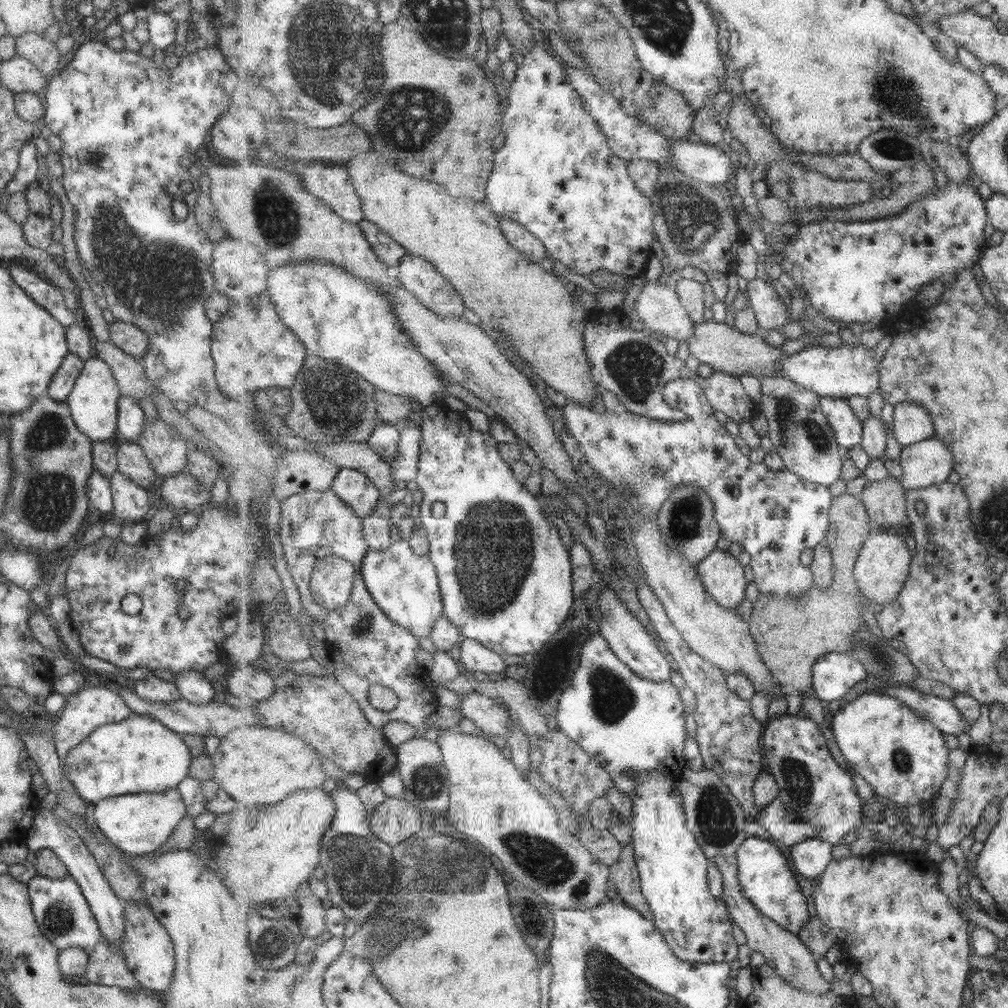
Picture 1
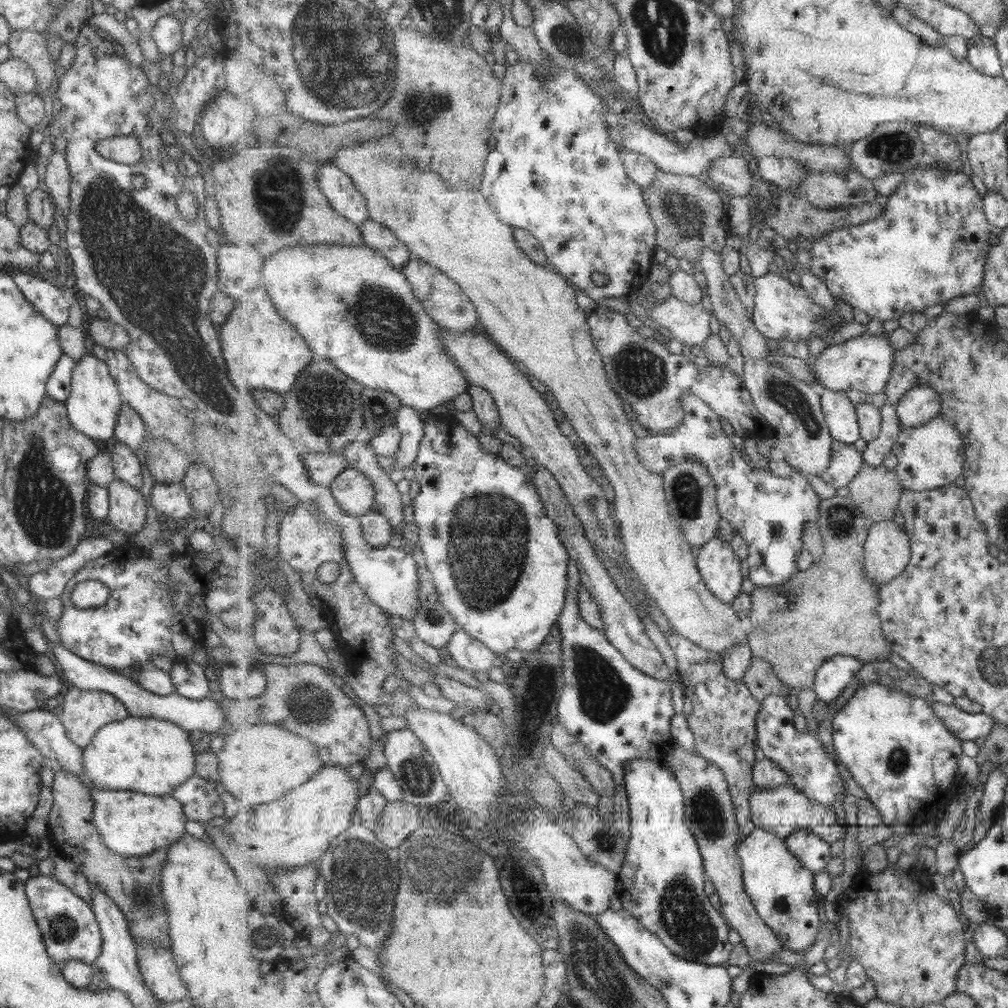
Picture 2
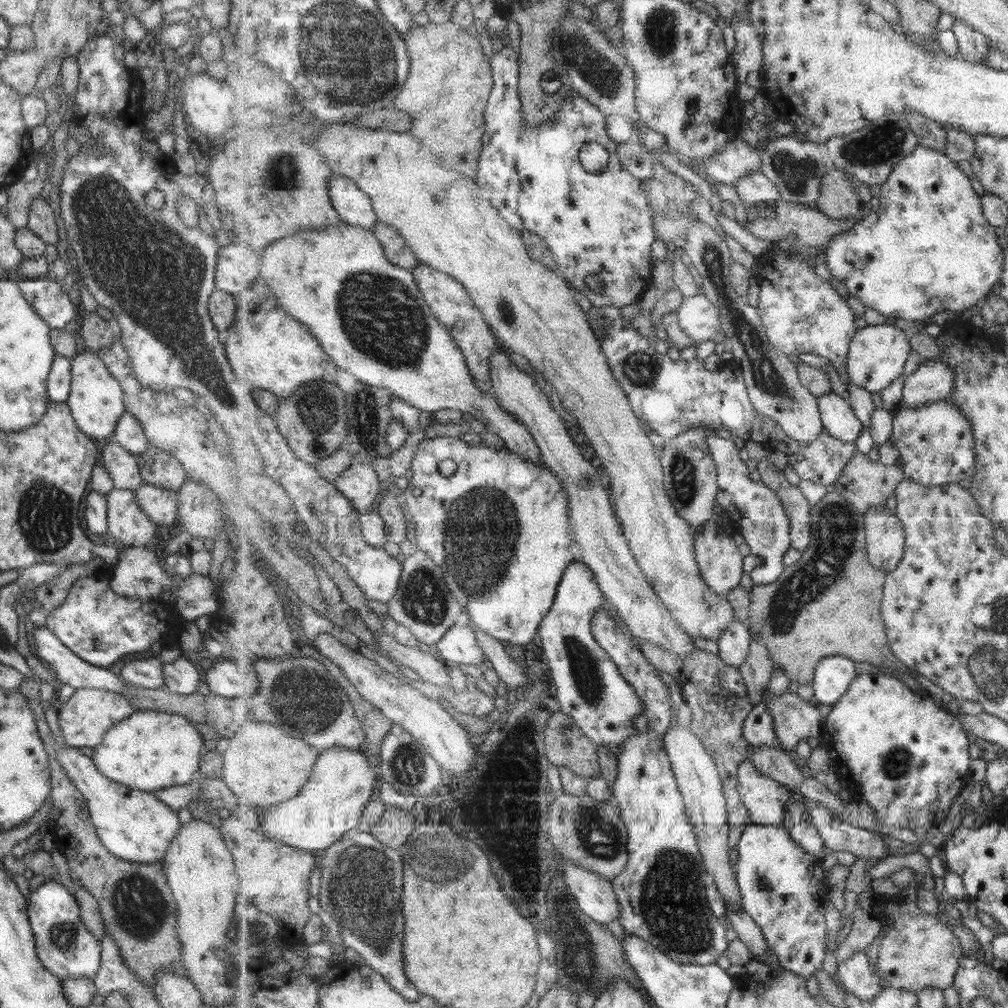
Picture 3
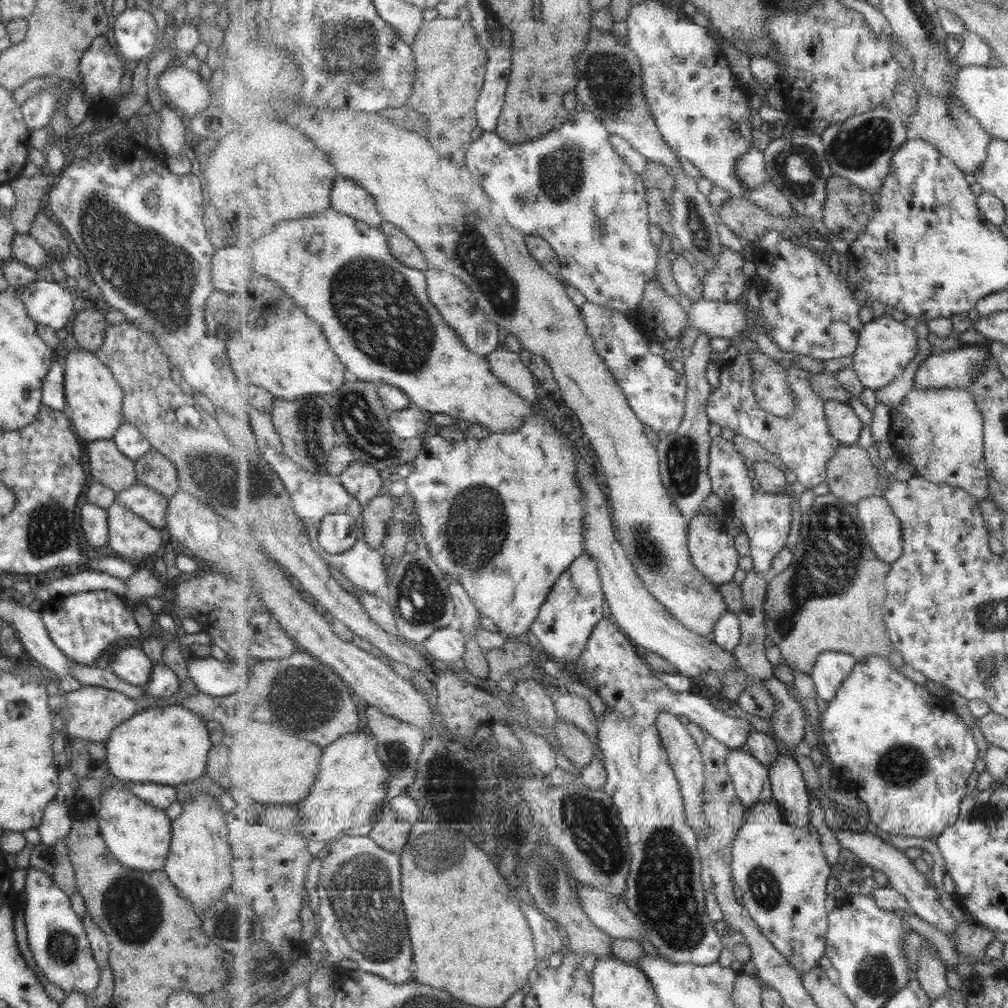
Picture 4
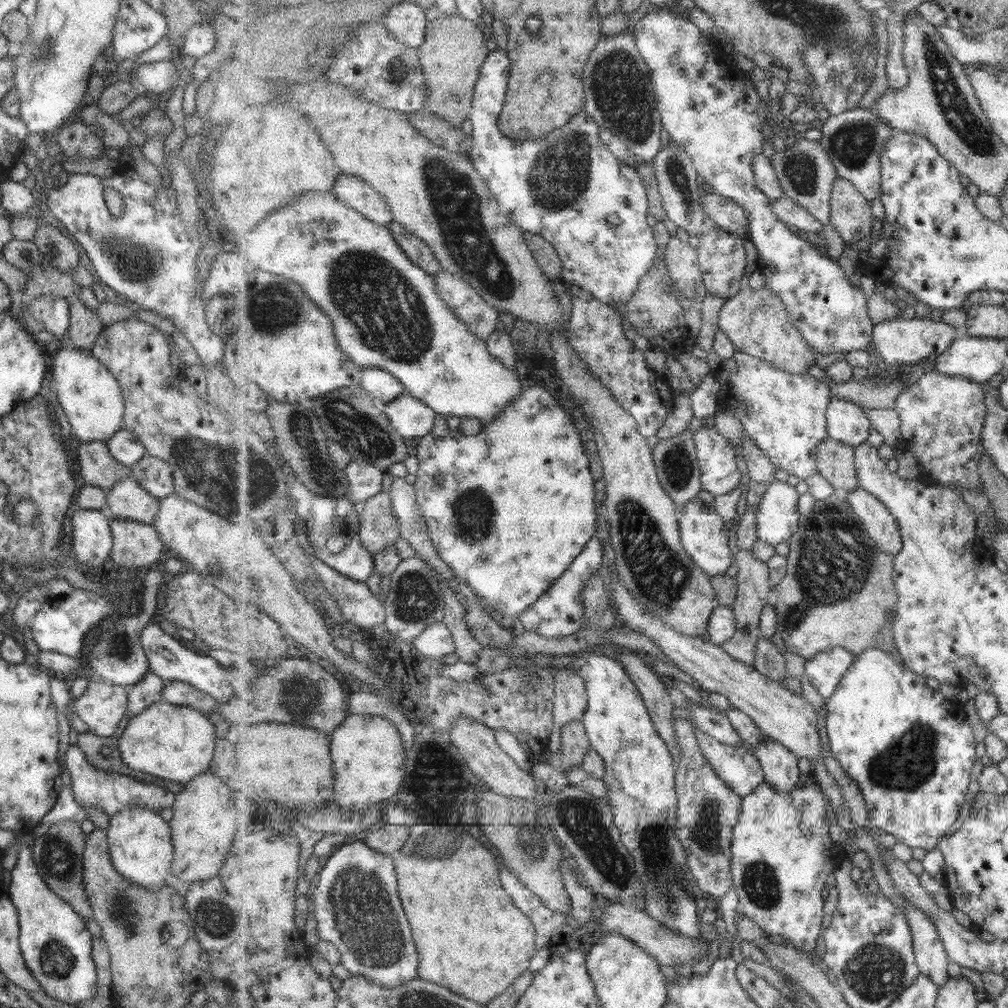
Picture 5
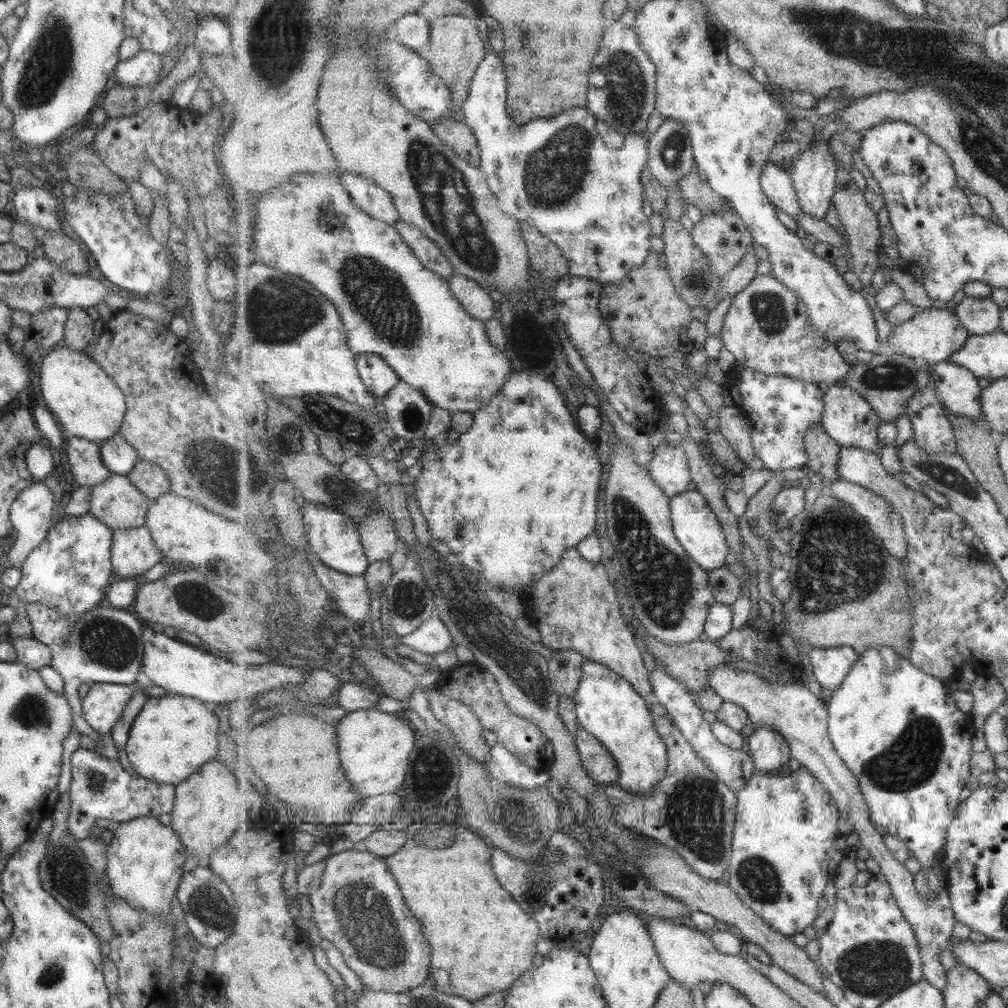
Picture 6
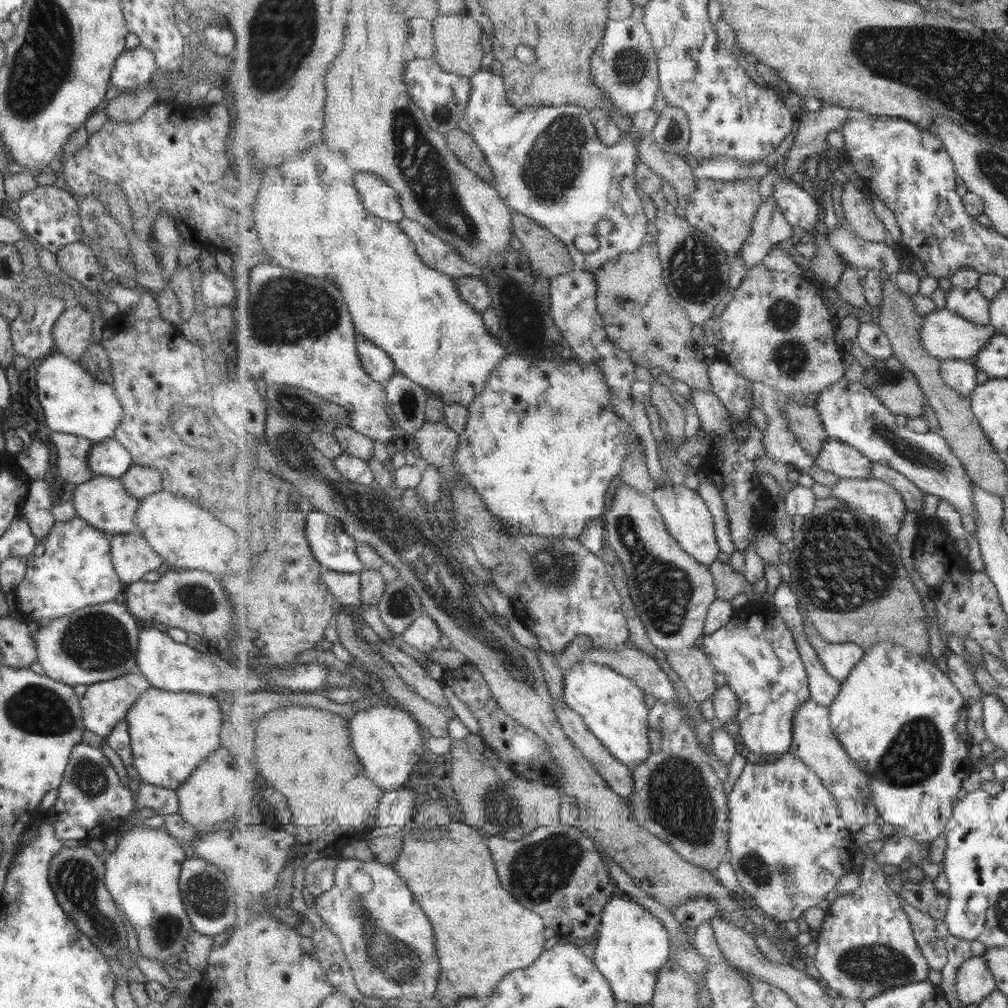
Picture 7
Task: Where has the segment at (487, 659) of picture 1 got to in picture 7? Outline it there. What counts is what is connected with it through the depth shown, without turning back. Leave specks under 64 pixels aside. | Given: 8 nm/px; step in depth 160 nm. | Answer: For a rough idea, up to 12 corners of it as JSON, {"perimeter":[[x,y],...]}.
{"perimeter":[[428,614],[401,638],[419,652],[440,649],[442,630]]}

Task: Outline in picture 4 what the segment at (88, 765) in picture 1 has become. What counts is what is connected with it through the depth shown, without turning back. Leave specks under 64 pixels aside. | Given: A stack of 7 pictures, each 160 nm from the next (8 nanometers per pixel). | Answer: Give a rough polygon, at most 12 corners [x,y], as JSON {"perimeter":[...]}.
{"perimeter":[[183,706],[143,708],[105,741],[118,781],[196,782],[212,746]]}

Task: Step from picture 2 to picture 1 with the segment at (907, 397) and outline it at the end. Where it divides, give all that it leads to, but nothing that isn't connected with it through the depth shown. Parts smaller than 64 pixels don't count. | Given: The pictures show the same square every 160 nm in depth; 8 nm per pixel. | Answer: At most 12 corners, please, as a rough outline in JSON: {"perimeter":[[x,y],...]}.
{"perimeter":[[917,401],[894,405],[894,432],[907,446],[936,436]]}

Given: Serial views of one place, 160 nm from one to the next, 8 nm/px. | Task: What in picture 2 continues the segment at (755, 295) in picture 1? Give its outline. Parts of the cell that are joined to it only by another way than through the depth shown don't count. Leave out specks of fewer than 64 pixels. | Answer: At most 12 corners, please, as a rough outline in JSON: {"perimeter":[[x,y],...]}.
{"perimeter":[[780,273],[756,278],[753,321],[768,340],[809,340],[844,323]]}

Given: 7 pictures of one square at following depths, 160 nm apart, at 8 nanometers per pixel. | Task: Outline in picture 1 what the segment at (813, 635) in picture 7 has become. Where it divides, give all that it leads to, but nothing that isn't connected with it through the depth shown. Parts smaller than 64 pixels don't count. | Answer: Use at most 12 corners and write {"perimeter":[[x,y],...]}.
{"perimeter":[[830,653],[814,667],[823,704],[839,702],[868,678],[851,653]]}

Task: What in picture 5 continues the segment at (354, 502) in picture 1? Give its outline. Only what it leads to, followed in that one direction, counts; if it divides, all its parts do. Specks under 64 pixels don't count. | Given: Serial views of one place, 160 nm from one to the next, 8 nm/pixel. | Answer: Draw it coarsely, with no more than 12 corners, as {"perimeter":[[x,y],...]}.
{"perimeter":[[352,461],[344,470],[350,496],[365,502],[383,492],[386,473]]}

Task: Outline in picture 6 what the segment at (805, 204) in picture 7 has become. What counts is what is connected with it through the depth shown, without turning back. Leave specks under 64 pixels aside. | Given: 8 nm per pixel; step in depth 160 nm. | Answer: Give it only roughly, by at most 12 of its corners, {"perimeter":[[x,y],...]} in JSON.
{"perimeter":[[767,163],[761,173],[765,195],[780,214],[797,220],[804,212],[793,180]]}

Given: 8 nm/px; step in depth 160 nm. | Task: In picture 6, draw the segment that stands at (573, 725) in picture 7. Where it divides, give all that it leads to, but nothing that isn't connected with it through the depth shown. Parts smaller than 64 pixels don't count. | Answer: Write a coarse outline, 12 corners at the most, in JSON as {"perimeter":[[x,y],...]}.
{"perimeter":[[581,727],[574,740],[590,777],[616,784],[618,762]]}

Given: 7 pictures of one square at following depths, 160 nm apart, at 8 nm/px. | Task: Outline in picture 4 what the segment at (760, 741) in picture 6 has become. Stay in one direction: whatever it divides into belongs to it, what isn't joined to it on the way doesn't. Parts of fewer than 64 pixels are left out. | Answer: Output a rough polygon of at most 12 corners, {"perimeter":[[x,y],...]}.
{"perimeter":[[781,752],[773,797],[789,824],[808,827],[811,798],[799,764]]}

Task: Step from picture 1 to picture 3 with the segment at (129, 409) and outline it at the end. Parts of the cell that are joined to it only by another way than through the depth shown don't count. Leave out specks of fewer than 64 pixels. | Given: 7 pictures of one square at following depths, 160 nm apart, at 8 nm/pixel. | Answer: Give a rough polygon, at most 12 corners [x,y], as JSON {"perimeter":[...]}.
{"perimeter":[[127,411],[111,440],[135,456],[148,445],[138,420]]}

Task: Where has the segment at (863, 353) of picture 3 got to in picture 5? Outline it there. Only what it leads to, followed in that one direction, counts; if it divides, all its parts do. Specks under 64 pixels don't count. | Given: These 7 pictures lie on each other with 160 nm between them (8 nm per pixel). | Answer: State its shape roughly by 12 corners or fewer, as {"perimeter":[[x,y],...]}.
{"perimeter":[[909,313],[874,326],[887,366],[944,354],[957,328]]}

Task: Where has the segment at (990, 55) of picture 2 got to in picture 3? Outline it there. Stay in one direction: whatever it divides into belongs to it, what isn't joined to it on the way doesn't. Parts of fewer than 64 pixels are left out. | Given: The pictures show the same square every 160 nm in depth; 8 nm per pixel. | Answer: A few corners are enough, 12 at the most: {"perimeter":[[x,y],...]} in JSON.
{"perimeter":[[957,18],[960,57],[986,64],[988,36]]}

